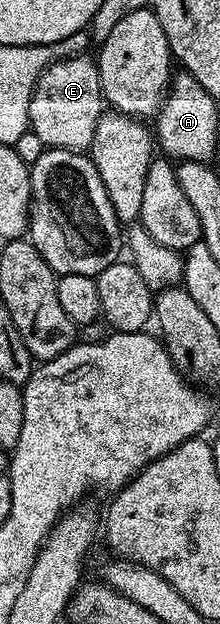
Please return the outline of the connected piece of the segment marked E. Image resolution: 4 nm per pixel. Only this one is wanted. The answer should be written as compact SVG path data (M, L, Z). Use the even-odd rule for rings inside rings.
M83 54L49 64L42 71L42 77L34 83L32 102L28 106L30 131L36 133L47 148L63 148L69 152L81 153L89 149L96 122L104 111L104 97L98 65L88 57Z

